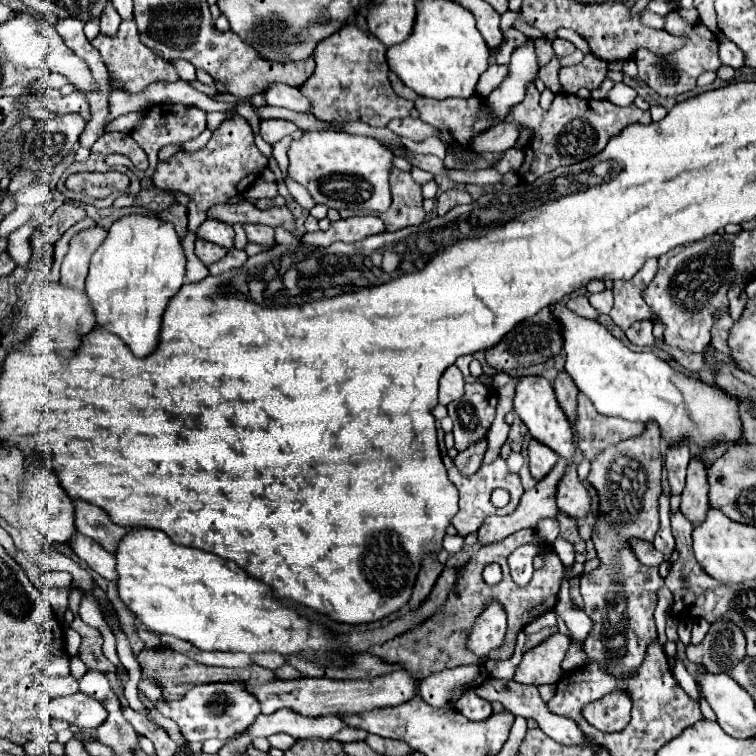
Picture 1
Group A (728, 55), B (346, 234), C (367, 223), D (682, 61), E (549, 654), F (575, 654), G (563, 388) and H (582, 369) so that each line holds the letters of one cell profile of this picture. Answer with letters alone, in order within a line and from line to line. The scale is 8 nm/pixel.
A
B C
D
E
F
G
H

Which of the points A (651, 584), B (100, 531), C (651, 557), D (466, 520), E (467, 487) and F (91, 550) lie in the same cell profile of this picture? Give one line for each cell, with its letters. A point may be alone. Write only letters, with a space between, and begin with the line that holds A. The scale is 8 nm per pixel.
A
B
C
D E
F

